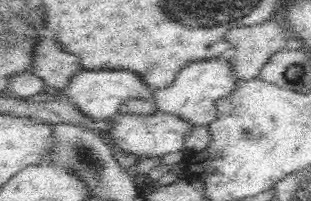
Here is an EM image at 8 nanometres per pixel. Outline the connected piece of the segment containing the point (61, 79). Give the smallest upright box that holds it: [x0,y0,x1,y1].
[28,38,82,90]

